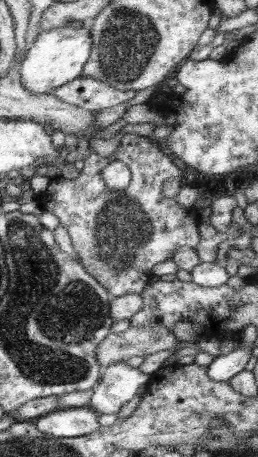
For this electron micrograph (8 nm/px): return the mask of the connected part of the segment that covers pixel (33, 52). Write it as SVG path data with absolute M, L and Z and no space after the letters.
M87 24L81 28L63 26L57 30L38 32L31 36L26 54L19 64L22 85L33 94L51 93L53 89L82 76L91 52L93 40Z

